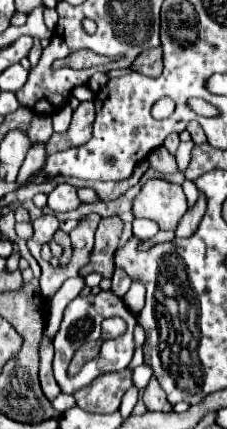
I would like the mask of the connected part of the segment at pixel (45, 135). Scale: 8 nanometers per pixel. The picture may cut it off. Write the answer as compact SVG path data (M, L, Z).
M35 115L33 121L31 121L31 125L29 125L27 135L29 135L29 139L33 143L45 143L53 135L51 117L49 115Z

